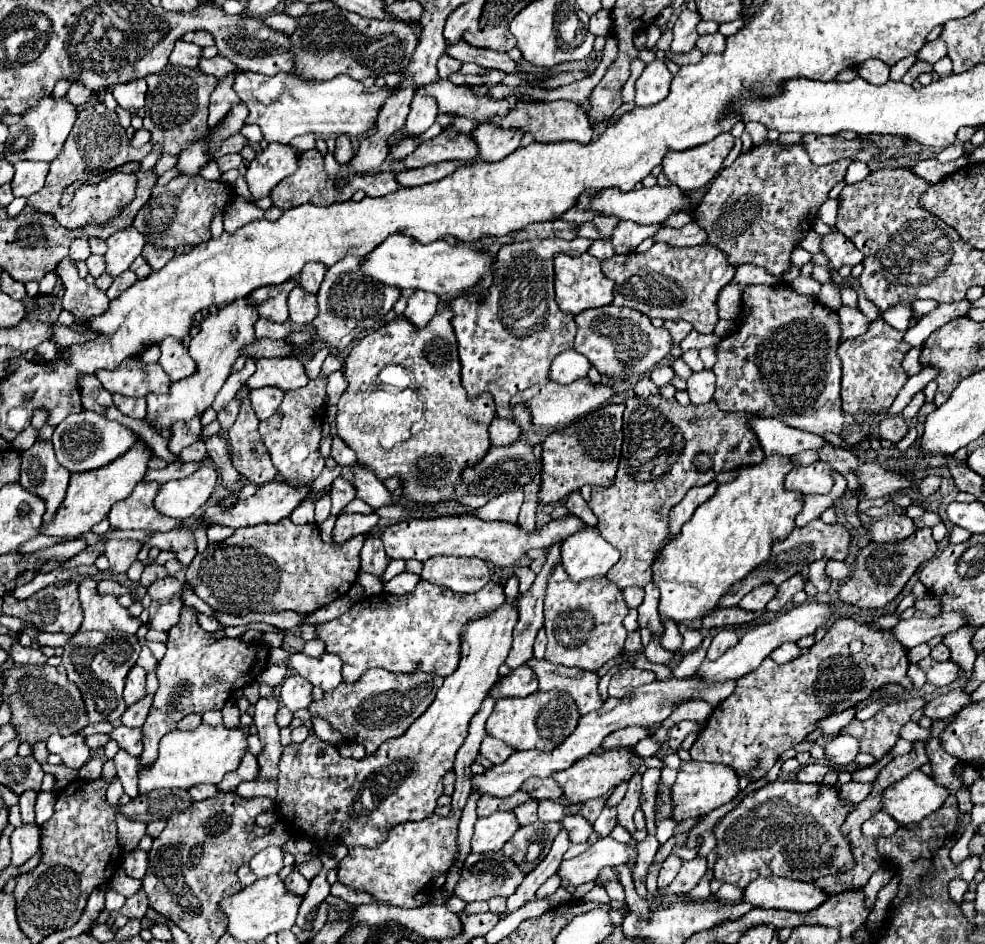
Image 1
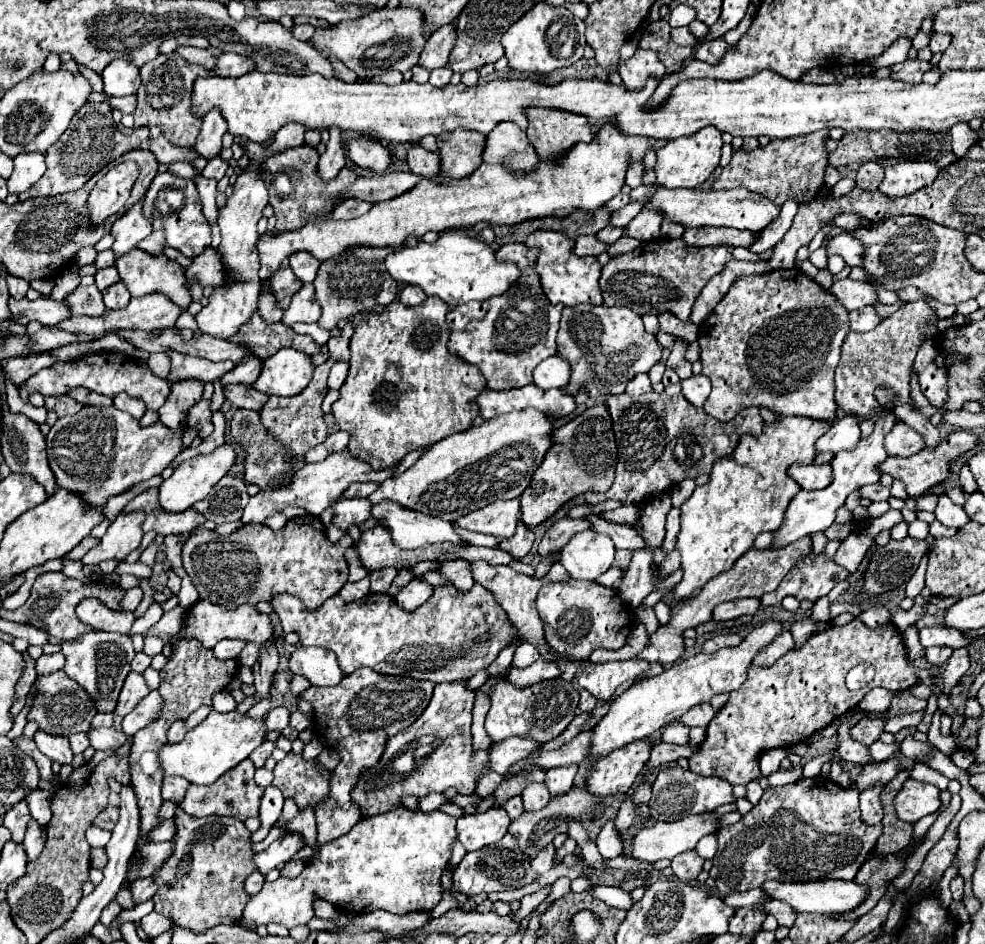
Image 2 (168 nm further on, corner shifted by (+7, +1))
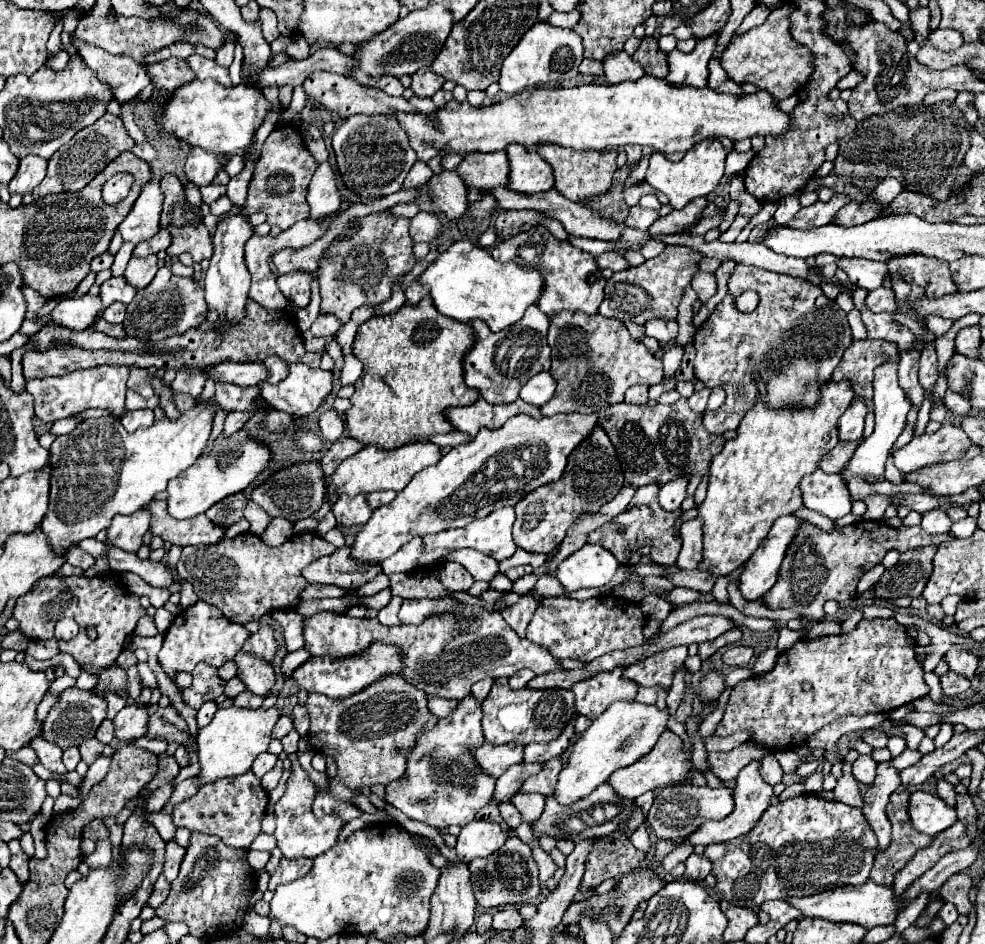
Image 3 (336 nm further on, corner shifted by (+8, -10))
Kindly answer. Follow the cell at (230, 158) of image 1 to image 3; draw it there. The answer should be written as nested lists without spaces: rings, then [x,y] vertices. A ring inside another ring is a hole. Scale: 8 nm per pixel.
[[[208,184],[204,188],[198,188],[200,194],[202,194],[202,202],[206,204],[212,204],[214,200],[218,200],[220,196],[226,194],[226,186],[220,186],[220,184]]]

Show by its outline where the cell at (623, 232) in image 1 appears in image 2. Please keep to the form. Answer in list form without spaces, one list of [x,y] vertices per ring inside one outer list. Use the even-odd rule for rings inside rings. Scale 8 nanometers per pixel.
[[[647,207],[643,209],[629,225],[627,225],[627,237],[635,237],[639,241],[651,241],[659,237],[661,231],[661,221],[663,221],[663,213],[655,207]]]

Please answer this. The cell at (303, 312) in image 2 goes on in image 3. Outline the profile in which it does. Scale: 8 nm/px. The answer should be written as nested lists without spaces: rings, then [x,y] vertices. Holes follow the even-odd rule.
[[[320,314],[314,320],[314,324],[310,326],[310,332],[314,336],[330,336],[330,334],[336,334],[340,330],[340,326],[342,324],[338,324],[336,316],[332,316],[332,314]]]

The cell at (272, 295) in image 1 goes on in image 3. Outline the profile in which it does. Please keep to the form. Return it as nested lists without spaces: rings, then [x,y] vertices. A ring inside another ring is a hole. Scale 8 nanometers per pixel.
[[[292,272],[292,274],[278,276],[278,286],[294,308],[306,308],[310,302],[310,280],[312,274]]]

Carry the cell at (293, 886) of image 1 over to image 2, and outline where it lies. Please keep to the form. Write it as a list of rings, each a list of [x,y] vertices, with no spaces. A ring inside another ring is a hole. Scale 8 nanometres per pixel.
[[[291,859],[291,861],[287,861],[283,865],[281,875],[285,875],[285,877],[297,877],[303,871],[303,867],[305,867],[305,861],[303,859]]]

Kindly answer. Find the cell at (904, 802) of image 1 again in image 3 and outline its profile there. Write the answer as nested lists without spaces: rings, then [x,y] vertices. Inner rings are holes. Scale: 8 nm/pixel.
[[[912,792],[910,794],[910,804],[908,804],[908,816],[912,822],[912,828],[934,836],[946,828],[950,828],[958,818],[956,810],[948,808],[944,800],[940,800],[934,794],[928,792]]]

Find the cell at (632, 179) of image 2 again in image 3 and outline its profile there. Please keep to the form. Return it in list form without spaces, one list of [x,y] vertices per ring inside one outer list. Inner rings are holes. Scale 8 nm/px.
[[[534,144],[532,152],[540,154],[554,170],[554,188],[572,202],[582,202],[588,196],[602,194],[610,188],[612,174],[616,170],[616,152],[576,152],[574,148],[560,148],[560,144]]]

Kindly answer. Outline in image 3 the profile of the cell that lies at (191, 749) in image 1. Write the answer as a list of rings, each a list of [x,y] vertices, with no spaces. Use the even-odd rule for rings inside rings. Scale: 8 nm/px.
[[[218,708],[214,720],[198,730],[196,746],[198,746],[198,764],[200,772],[196,774],[198,786],[204,786],[212,780],[220,778],[232,778],[248,772],[252,768],[252,762],[258,754],[268,750],[272,728],[278,722],[280,714],[276,708],[258,708],[258,710],[246,710],[246,708]]]

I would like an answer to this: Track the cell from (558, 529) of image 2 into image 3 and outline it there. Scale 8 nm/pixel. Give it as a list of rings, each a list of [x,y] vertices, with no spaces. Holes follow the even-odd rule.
[[[654,500],[646,506],[634,506],[632,510],[622,512],[614,520],[596,528],[596,532],[590,532],[588,542],[608,548],[620,560],[620,564],[636,564],[640,556],[650,556],[654,562],[664,566],[676,564],[680,552],[680,540],[674,536],[674,522],[678,518],[680,518],[680,510],[664,512],[660,504]]]

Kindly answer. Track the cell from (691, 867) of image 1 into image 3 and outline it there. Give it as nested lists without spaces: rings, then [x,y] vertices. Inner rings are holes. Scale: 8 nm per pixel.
[[[690,854],[690,858],[686,860],[686,872],[684,872],[684,878],[694,880],[694,882],[702,882],[708,874],[710,874],[710,860],[708,860],[706,856]]]

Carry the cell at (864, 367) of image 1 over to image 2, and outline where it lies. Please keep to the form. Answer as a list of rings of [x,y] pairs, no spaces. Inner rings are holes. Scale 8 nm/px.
[[[925,301],[905,303],[891,317],[887,317],[877,329],[867,333],[849,333],[841,359],[835,369],[835,401],[845,413],[853,413],[857,419],[877,419],[877,399],[873,391],[877,385],[893,385],[897,393],[897,405],[909,401],[909,381],[911,381],[911,365],[917,355],[917,349],[925,339],[935,339],[937,331],[931,329],[925,333],[924,324],[935,325],[937,315]]]

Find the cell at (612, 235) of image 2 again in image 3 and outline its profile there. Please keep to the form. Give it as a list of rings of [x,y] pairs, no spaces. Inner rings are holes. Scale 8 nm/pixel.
[[[652,238],[652,240],[646,240],[644,244],[640,244],[640,250],[638,250],[638,252],[648,260],[648,258],[658,256],[664,248],[666,248],[666,244],[664,244],[662,240],[654,240],[654,238]]]

